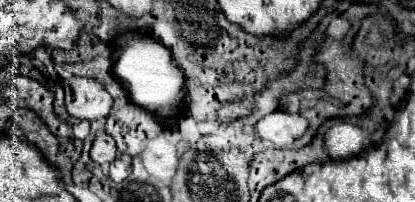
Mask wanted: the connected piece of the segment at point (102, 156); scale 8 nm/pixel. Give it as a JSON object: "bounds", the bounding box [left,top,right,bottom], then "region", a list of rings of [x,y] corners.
{"bounds":[91,134,117,164],"region":[[[109,134],[97,136],[91,148],[91,160],[97,164],[111,164],[115,158],[117,158],[115,140]]]}

